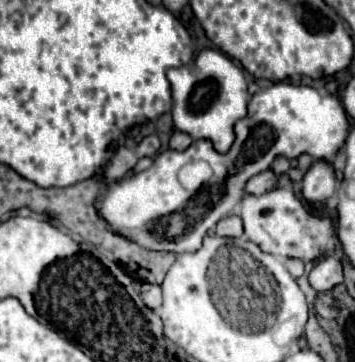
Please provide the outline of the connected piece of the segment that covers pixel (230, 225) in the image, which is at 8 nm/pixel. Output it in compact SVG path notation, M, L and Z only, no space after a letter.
M228 216L228 218L220 220L220 224L216 226L216 234L218 236L232 236L232 238L242 236L242 220L238 216Z

